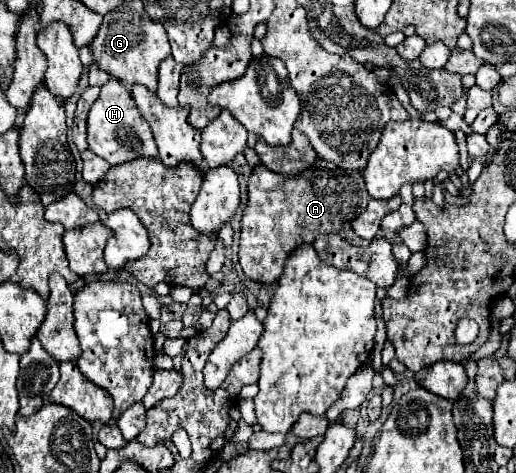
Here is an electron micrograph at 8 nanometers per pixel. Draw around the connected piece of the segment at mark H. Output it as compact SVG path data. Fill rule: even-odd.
M111 79L101 87L101 93L89 111L87 141L89 141L89 149L95 155L103 157L109 165L121 165L139 157L159 159L159 151L147 121L139 115L139 109L131 99L131 91L117 79Z

